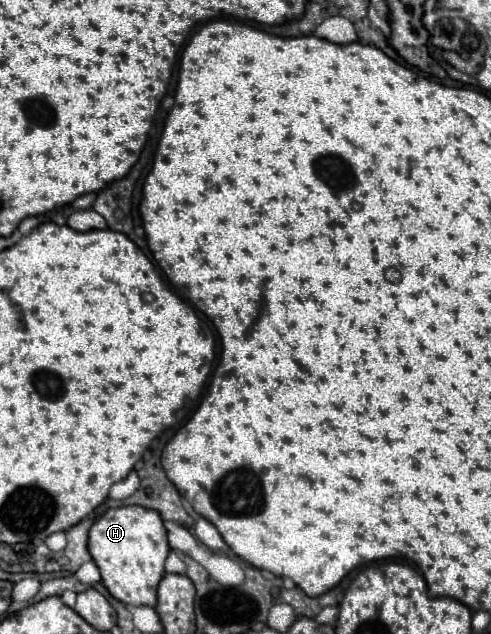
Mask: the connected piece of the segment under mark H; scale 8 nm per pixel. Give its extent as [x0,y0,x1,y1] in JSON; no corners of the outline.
[88,506,170,606]

